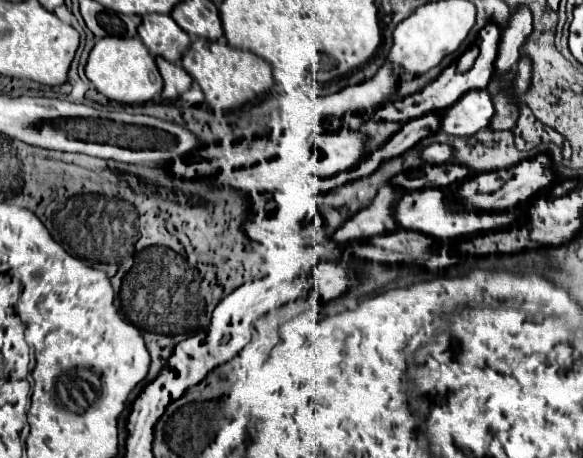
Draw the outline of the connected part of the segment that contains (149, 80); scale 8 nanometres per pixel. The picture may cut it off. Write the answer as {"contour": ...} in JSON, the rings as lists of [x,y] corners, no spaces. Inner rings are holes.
{"contour":[[[106,36],[96,41],[86,63],[86,77],[102,95],[118,103],[146,103],[162,93],[160,71],[138,37]]]}

